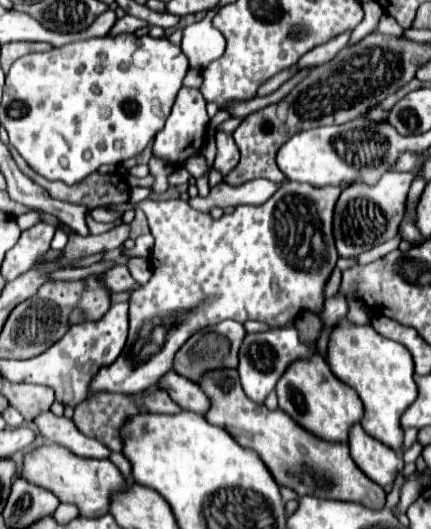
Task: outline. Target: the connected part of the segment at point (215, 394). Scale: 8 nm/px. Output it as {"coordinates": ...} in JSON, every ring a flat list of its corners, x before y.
{"coordinates":[[237,369,233,371,211,371,203,383,207,395,215,399,215,407,205,415,205,419,217,427,223,427,241,447,253,449,275,481,279,485,287,485,301,495,319,495,321,499,337,499,337,501,355,501,369,509,385,507,385,491,377,483,373,483,351,459,349,445,345,443,323,443,323,439,315,439,307,435,303,427,299,427,287,413,281,409,269,411,265,405,259,405,247,399]]}

